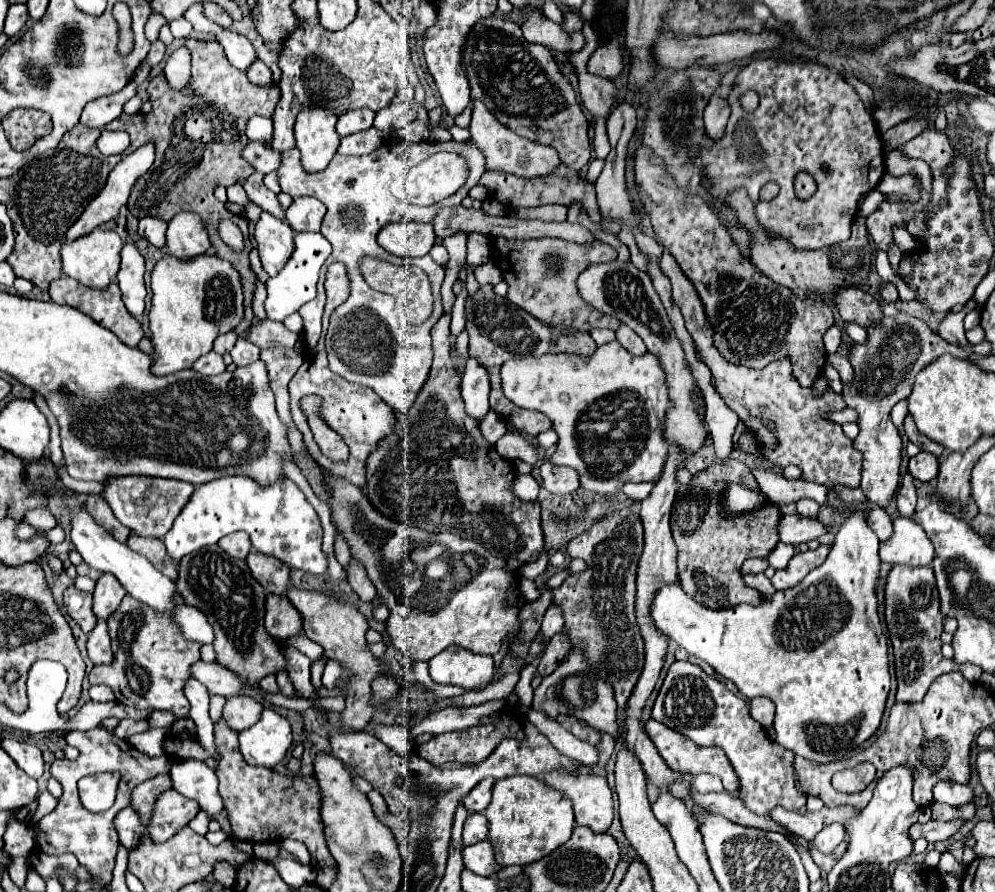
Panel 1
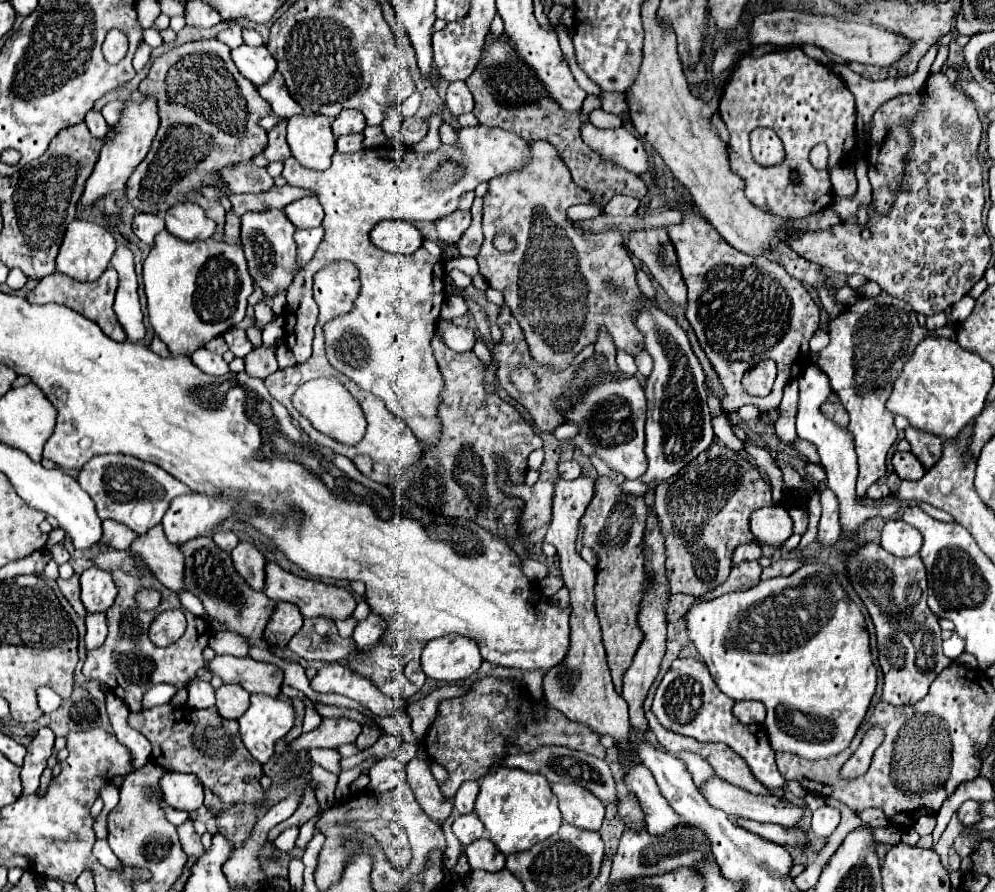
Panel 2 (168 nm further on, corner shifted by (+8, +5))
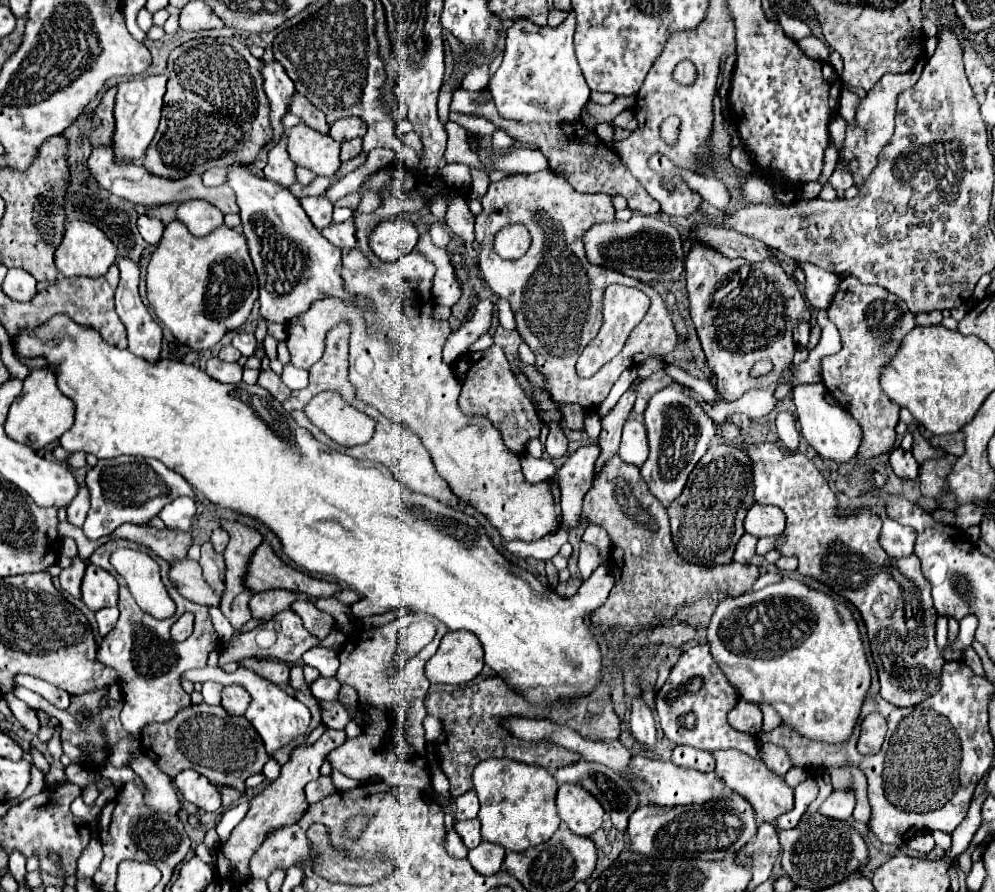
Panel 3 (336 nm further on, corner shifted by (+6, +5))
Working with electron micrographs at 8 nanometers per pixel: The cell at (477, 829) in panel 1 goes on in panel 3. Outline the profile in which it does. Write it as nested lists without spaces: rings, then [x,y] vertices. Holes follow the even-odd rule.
[[[478,818],[458,820],[458,822],[454,822],[454,830],[458,832],[458,836],[466,844],[466,848],[474,848],[474,846],[478,846],[482,842],[482,836],[480,836],[480,820]]]

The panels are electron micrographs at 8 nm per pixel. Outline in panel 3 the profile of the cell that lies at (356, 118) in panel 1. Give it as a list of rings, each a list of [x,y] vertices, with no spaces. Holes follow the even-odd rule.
[[[348,116],[342,120],[336,120],[330,126],[330,136],[334,136],[334,140],[338,142],[346,142],[352,140],[356,136],[364,136],[366,134],[366,122],[358,116]]]

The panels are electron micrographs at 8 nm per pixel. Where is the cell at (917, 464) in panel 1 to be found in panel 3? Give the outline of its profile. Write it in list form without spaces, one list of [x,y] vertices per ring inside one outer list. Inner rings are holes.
[[[894,448],[890,454],[890,466],[896,476],[904,480],[916,480],[916,478],[906,478],[906,476],[918,476],[920,474],[920,464],[912,456],[912,452],[904,452],[902,448]]]

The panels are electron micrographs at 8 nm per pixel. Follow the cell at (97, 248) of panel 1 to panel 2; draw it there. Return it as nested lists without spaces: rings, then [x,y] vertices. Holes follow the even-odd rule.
[[[74,220],[66,228],[64,242],[62,242],[58,258],[56,258],[56,266],[58,266],[58,272],[62,272],[70,278],[76,278],[78,282],[94,282],[108,268],[114,250],[116,250],[116,240],[106,228],[100,228],[94,222]]]

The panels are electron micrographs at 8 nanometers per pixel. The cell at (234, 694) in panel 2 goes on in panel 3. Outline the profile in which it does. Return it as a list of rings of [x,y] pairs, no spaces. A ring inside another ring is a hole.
[[[224,686],[222,690],[222,708],[230,716],[244,716],[250,704],[250,694],[242,686]]]

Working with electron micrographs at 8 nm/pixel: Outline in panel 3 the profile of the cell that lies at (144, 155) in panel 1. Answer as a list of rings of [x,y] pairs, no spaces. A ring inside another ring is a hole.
[[[166,74],[158,76],[144,76],[134,78],[128,82],[122,82],[118,86],[116,94],[116,106],[114,106],[114,134],[112,134],[112,152],[116,162],[136,162],[144,156],[146,148],[150,146],[162,112],[162,96],[166,92]]]

